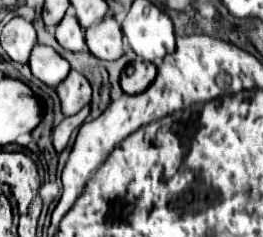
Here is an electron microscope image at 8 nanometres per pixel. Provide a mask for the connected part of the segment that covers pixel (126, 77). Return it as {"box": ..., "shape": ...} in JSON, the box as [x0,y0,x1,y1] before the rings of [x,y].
{"box":[121,60,155,94],"shape":[[[135,60],[131,62],[123,72],[121,72],[121,88],[125,94],[141,94],[143,90],[147,90],[151,86],[151,82],[155,80],[155,64],[151,62],[143,62],[143,60]]]}

